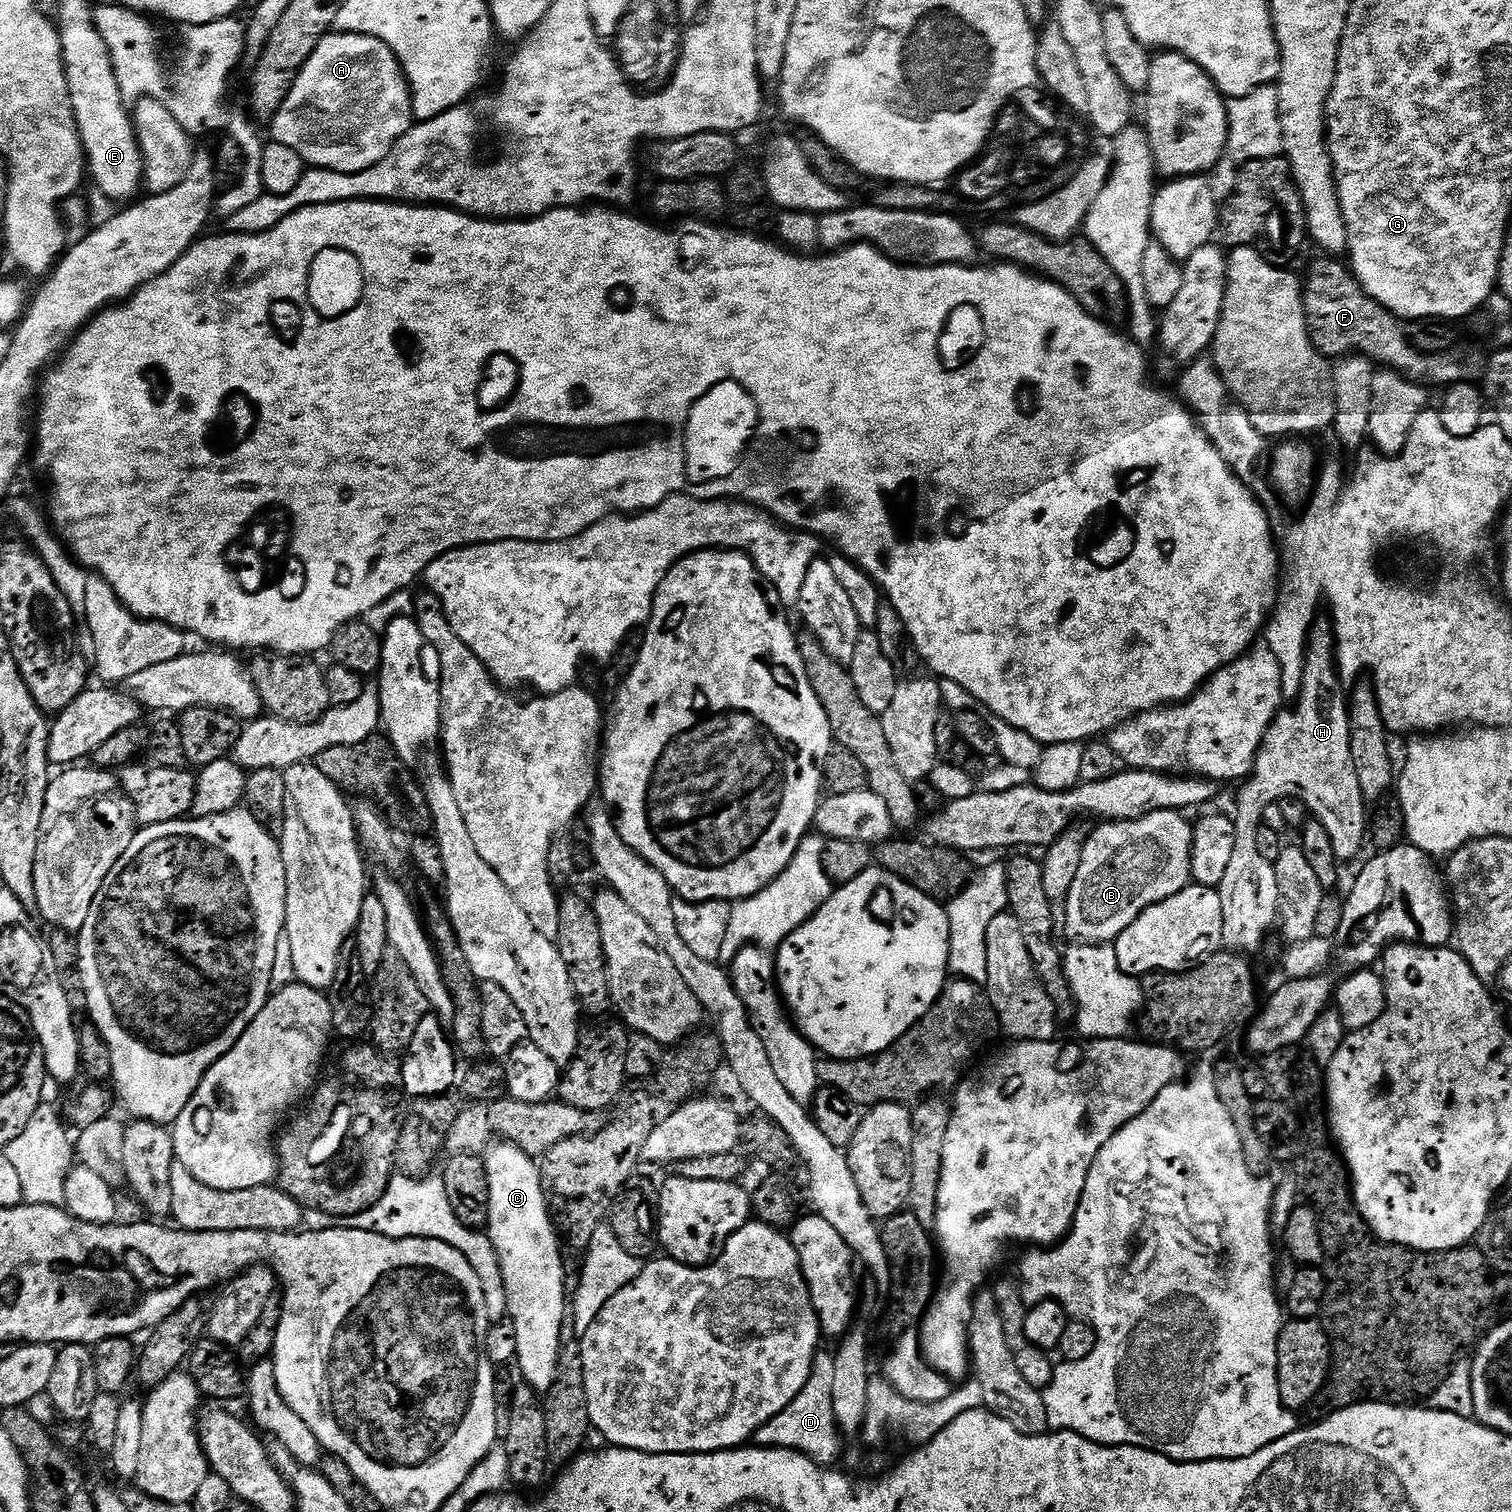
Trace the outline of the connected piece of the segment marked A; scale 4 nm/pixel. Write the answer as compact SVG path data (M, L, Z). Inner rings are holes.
M329 31L328 35L322 38L322 42L318 42L314 54L310 54L310 58L302 66L302 70L298 74L298 78L286 98L286 102L282 102L282 110L278 110L278 114L271 120L271 139L282 146L290 146L290 150L298 150L298 154L304 159L305 165L314 168L325 168L326 170L341 172L342 174L354 174L355 172L366 170L370 166L382 162L382 158L386 158L386 154L390 154L390 150L398 142L398 138L402 138L402 134L406 134L412 129L414 123L412 114L412 85L409 77L406 78L404 76L407 76L406 69L400 65L398 58L390 50L390 46L386 46L386 42L361 32Z

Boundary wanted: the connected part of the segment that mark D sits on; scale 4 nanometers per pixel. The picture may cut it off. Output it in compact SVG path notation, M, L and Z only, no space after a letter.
M817 1351L816 1361L812 1367L810 1378L806 1386L802 1386L802 1394L782 1410L766 1426L762 1426L756 1431L754 1440L761 1448L789 1448L795 1452L800 1452L804 1456L809 1456L818 1464L825 1466L835 1465L836 1459L840 1456L840 1440L842 1433L837 1428L834 1403L833 1403L833 1383L834 1383L834 1362L835 1358L831 1351Z

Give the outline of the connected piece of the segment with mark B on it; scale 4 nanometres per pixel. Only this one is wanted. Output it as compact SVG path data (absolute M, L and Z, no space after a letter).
M1179 811L1151 812L1133 820L1113 820L1101 823L1101 828L1091 829L1086 850L1082 854L1082 867L1078 878L1070 886L1068 901L1064 904L1066 922L1064 928L1081 944L1107 944L1115 942L1147 908L1181 892L1193 883L1192 878L1192 833L1191 823L1183 820Z

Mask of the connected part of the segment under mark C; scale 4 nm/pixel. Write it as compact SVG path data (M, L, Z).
M507 1142L493 1143L483 1162L490 1182L486 1235L497 1252L507 1294L508 1316L516 1326L516 1365L525 1379L523 1381L533 1391L544 1394L553 1386L556 1377L557 1358L564 1336L562 1328L568 1318L562 1241L548 1210L539 1163L516 1144Z

